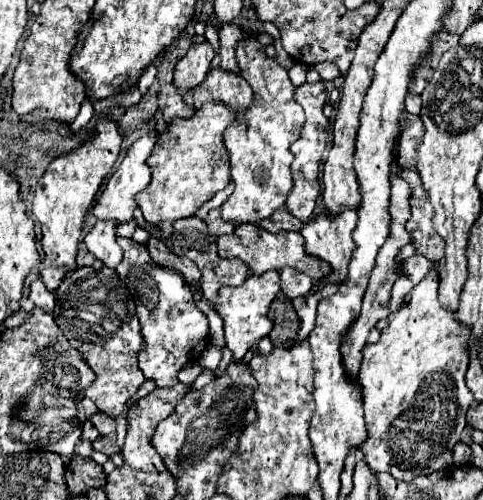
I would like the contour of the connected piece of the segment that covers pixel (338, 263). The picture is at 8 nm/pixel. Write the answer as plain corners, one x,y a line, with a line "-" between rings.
342,210
336,218
328,212
314,216
300,232
306,240
306,252
326,260
332,266
332,274
326,278
330,282
344,282
346,278
348,262
356,248
352,240
354,226
356,210

